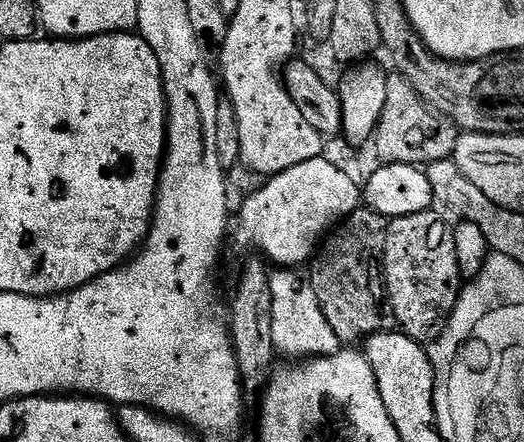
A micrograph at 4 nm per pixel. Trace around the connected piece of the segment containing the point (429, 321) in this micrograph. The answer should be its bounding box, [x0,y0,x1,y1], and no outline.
[381,210,461,344]

